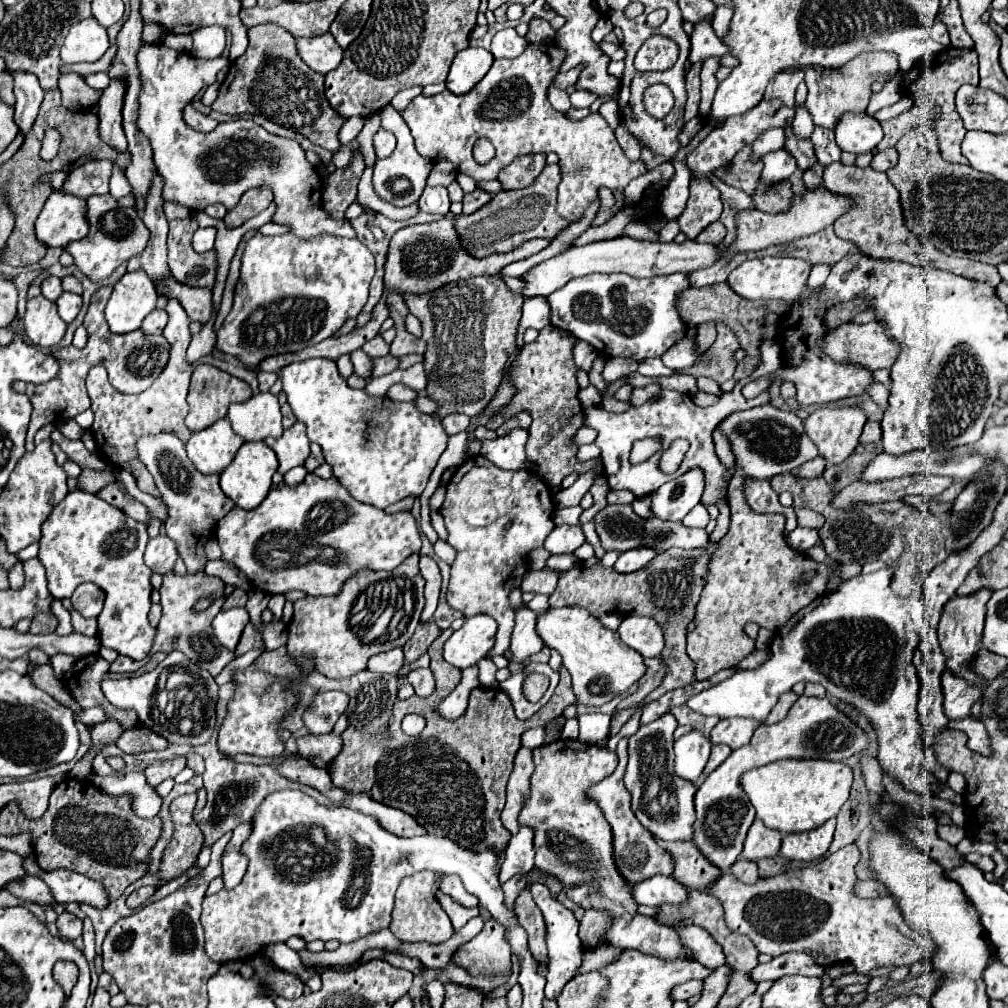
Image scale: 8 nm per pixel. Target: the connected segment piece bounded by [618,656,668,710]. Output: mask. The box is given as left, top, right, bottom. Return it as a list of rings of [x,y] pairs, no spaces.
[[[658,656],[658,658],[646,658],[644,664],[648,666],[648,670],[646,670],[646,674],[640,678],[640,688],[638,688],[638,692],[634,692],[632,696],[624,698],[624,700],[620,702],[620,706],[618,706],[618,710],[636,706],[646,694],[650,694],[654,688],[658,688],[660,682],[664,680],[668,666],[664,664],[664,660],[662,660],[660,656]]]

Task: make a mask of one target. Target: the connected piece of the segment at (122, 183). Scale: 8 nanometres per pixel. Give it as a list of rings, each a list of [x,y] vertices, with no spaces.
[[[114,165],[112,175],[109,182],[109,193],[115,199],[117,195],[132,195],[132,188],[124,176],[124,172]]]

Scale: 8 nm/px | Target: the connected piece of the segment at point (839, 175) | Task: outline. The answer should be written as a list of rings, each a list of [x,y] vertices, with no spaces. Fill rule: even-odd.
[[[834,162],[826,166],[824,170],[824,188],[838,196],[848,196],[852,200],[852,206],[844,216],[840,216],[834,222],[834,232],[838,238],[848,240],[856,244],[856,248],[870,256],[870,258],[884,258],[884,260],[900,260],[924,268],[936,268],[944,272],[952,272],[956,276],[964,276],[976,282],[990,284],[994,290],[1000,284],[1000,274],[994,266],[972,262],[966,258],[954,258],[938,252],[932,246],[924,246],[904,224],[902,206],[900,206],[900,194],[892,186],[892,182],[886,178],[884,172],[876,172],[872,168],[858,168],[858,166],[844,166],[842,162]]]

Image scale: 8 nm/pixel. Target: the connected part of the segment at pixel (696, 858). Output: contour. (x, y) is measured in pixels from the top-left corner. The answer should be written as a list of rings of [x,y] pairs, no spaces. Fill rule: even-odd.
[[[654,838],[664,850],[668,848],[668,852],[674,856],[676,860],[676,868],[674,868],[674,878],[688,886],[688,888],[696,888],[696,890],[704,890],[708,888],[708,884],[712,884],[712,880],[716,880],[716,876],[722,876],[722,870],[716,868],[710,860],[704,858],[702,852],[698,852],[696,844],[692,842],[664,842]]]

